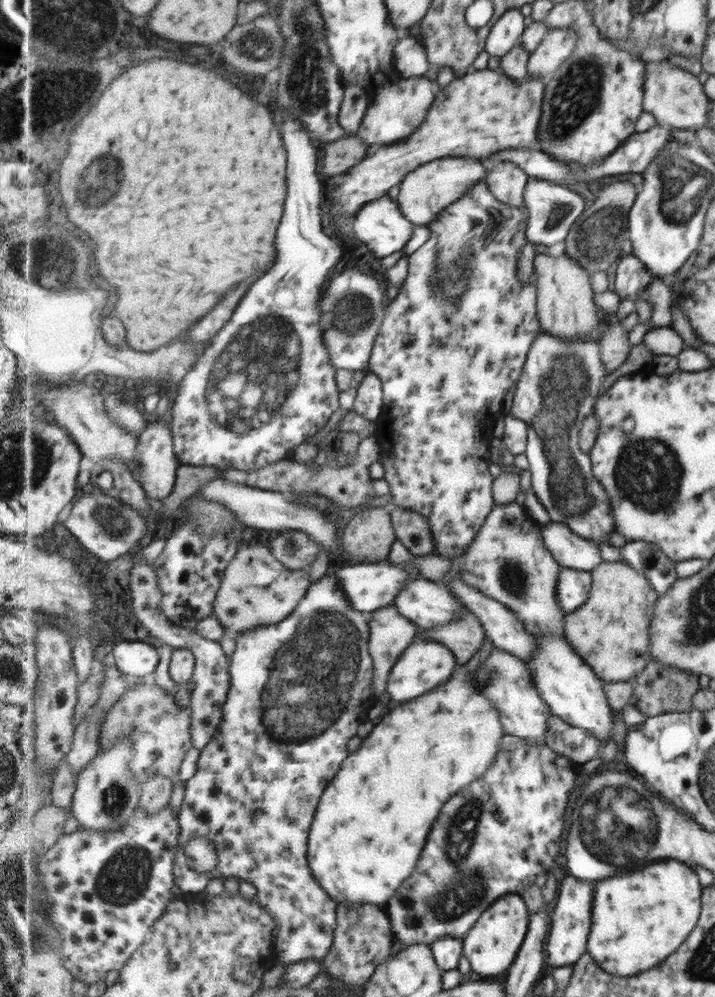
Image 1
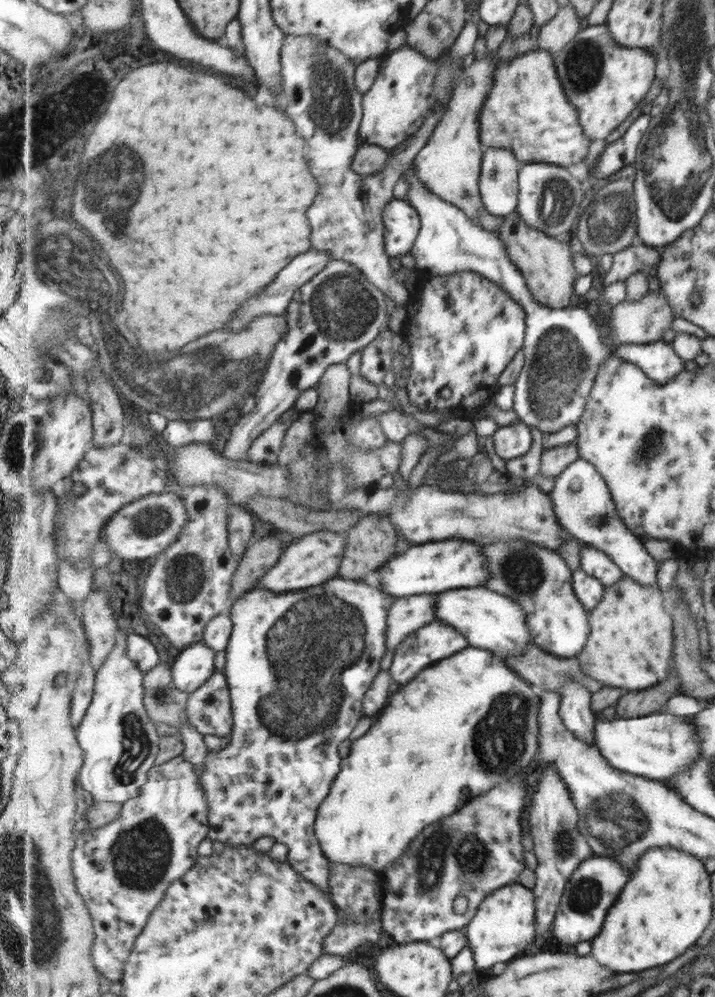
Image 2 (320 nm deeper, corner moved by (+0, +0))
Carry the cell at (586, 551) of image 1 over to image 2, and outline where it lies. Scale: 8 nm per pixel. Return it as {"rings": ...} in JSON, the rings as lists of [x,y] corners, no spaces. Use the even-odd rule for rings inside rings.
{"rings":[[[586,545],[581,553],[581,570],[599,579],[606,587],[615,586],[626,574],[614,560],[602,550]]]}

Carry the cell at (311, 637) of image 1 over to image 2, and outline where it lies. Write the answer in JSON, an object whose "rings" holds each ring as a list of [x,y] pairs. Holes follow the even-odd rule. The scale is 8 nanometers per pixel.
{"rings":[[[338,576],[325,584],[309,589],[294,590],[289,593],[276,593],[269,589],[253,588],[235,600],[231,612],[234,629],[226,648],[226,663],[223,670],[228,678],[232,707],[234,712],[234,727],[230,734],[230,745],[206,762],[205,772],[200,773],[203,786],[206,790],[210,810],[210,833],[211,841],[221,841],[226,845],[253,845],[261,837],[270,836],[276,838],[288,847],[288,857],[293,868],[299,871],[308,881],[316,884],[324,893],[330,892],[330,866],[331,860],[322,849],[322,843],[316,835],[315,823],[323,801],[330,796],[330,790],[334,785],[338,774],[342,772],[339,756],[339,744],[351,736],[357,722],[364,718],[364,700],[367,691],[381,670],[381,660],[387,650],[388,616],[390,608],[396,601],[396,597],[386,593],[380,586],[373,587],[365,584],[363,580],[355,581],[343,579]]]}

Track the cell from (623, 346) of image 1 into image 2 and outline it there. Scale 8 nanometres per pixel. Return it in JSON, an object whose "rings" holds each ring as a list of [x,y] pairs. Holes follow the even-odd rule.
{"rings":[[[649,291],[640,301],[631,302],[625,299],[612,309],[611,336],[622,349],[633,344],[644,345],[661,341],[667,328],[677,321],[674,307],[669,299],[655,291]]]}

